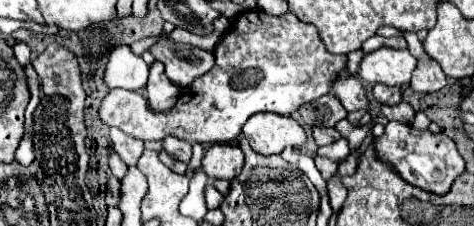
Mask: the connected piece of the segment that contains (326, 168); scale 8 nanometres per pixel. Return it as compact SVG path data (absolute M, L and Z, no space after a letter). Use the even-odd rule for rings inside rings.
M318 155L314 161L316 161L316 167L320 169L320 173L324 175L324 179L330 181L332 175L336 173L336 169L338 169L338 163L334 163L334 161L328 159L328 157L320 157L320 155Z

